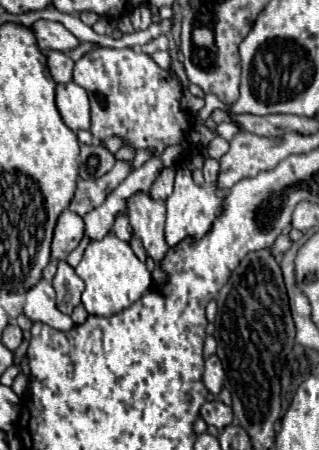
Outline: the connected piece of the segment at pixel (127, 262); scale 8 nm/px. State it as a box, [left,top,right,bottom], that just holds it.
[76,234,152,316]

